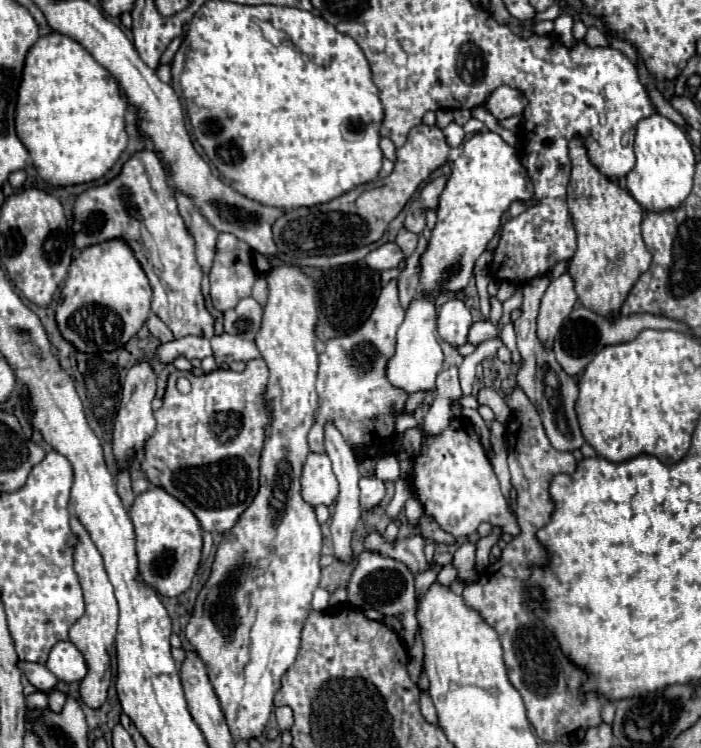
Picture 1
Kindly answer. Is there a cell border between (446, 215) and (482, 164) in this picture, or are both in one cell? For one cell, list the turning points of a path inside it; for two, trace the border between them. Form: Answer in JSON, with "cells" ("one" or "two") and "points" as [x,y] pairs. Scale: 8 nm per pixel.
{"cells":"one","points":[[445,211],[454,204]]}

